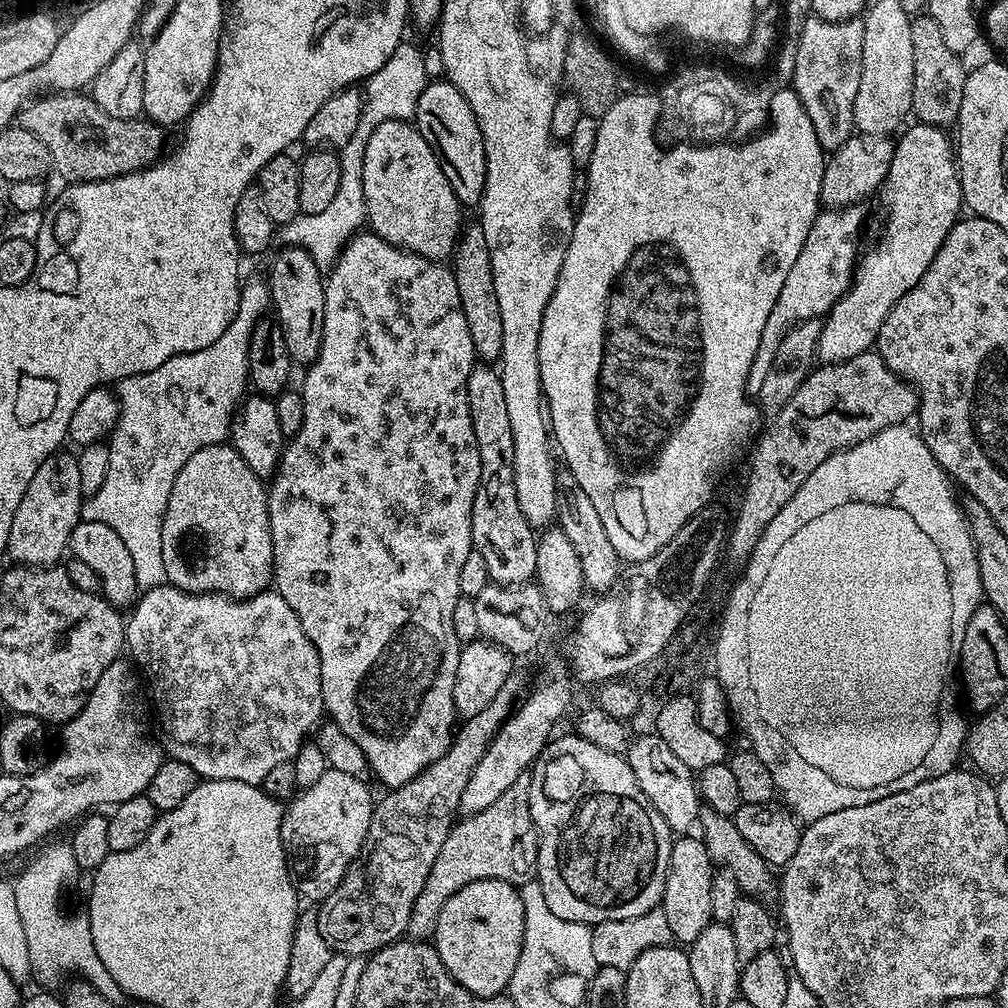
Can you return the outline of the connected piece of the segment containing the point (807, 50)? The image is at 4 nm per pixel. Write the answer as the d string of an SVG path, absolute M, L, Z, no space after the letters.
M811 15L802 26L802 38L798 38L798 58L794 61L794 78L791 87L798 94L802 106L806 106L806 114L810 114L810 122L814 122L814 134L818 134L818 142L824 147L825 153L837 152L845 142L854 135L856 123L854 122L854 98L858 98L858 82L862 82L862 42L864 41L864 22L863 19L853 18L850 20L823 20L821 16Z

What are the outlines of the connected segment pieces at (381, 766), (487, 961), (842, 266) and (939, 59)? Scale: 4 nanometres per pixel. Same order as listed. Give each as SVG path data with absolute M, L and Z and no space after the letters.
M371 230L361 231L344 245L343 252L340 253L336 263L331 265L330 271L327 273L324 286L322 346L318 350L316 361L307 365L305 372L308 373L304 376L304 388L302 387L304 405L306 406L306 418L302 418L302 430L298 430L298 434L285 443L284 452L280 456L280 467L276 469L275 476L271 477L270 487L267 489L270 534L272 535L272 545L274 546L272 579L275 591L279 592L282 598L286 598L290 610L294 610L294 614L298 614L298 622L302 622L302 630L306 630L306 636L310 638L310 642L318 650L320 669L322 670L322 698L324 699L325 713L329 717L332 715L332 720L340 727L342 735L349 736L360 747L360 752L368 759L368 764L372 767L373 774L385 784L385 789L388 790L400 788L406 782L410 782L415 778L418 773L431 766L447 750L449 744L452 743L454 725L458 720L452 695L454 694L454 678L458 674L458 662L460 661L462 645L454 634L454 606L462 598L460 587L458 586L458 578L462 571L462 566L466 563L466 558L474 551L472 547L472 507L474 506L474 498L476 497L476 491L480 485L480 475L482 474L478 442L474 438L474 422L470 418L470 402L468 401L468 379L477 360L474 342L470 338L470 326L466 326L466 314L462 314L462 302L458 298L456 273L452 271L451 267L439 260L428 260L425 256L419 256L413 252L405 252L402 248L395 248L390 242L386 242L381 236L377 236Z
M479 880L470 882L470 886L462 886L462 890L458 890L458 894L454 894L442 906L434 933L434 946L446 970L450 970L452 977L476 996L498 996L507 989L514 974L514 966L518 966L523 941L524 907L520 889L505 880Z
M841 206L824 210L817 215L814 226L810 226L810 234L806 234L806 242L802 245L802 254L798 254L790 274L786 274L786 282L782 282L782 294L778 294L778 302L774 302L770 318L766 318L762 339L758 341L758 354L754 354L754 362L750 362L749 397L759 397L762 382L770 370L770 362L774 362L774 354L787 332L803 320L827 316L828 311L843 298L844 291L852 282L858 249L861 247L860 227L864 224L862 209L860 206Z
M920 14L912 21L910 30L914 46L914 90L912 91L911 115L919 123L933 124L939 128L955 125L960 118L962 90L966 86L966 67L961 53L950 50L942 39L938 22L927 14Z

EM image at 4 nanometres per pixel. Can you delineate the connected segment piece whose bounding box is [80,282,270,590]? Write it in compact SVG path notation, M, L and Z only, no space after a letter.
M245 283L240 289L240 305L230 322L230 326L226 326L224 333L214 342L210 342L210 346L206 346L202 350L194 350L193 352L187 352L181 356L170 358L166 362L162 362L162 366L158 366L146 374L127 376L119 380L115 385L114 395L119 401L119 416L116 420L115 428L110 433L110 439L106 444L109 450L109 469L101 489L97 493L94 493L93 496L87 497L84 503L80 505L80 514L85 520L106 522L106 526L110 526L110 530L114 530L114 534L118 534L118 538L122 538L122 543L126 545L126 550L130 550L130 558L134 561L134 578L136 579L137 589L147 590L168 583L166 565L162 563L162 518L166 514L166 502L170 502L170 490L174 490L174 481L178 479L178 473L182 470L182 466L186 466L186 462L190 462L190 458L194 458L194 454L198 454L198 450L202 450L206 446L223 444L229 439L232 430L232 418L238 411L238 405L245 399L246 391L244 392L244 387L247 389L250 384L248 379L248 351L250 350L252 331L254 330L254 326L267 313L264 311L269 311L269 308L270 293L267 283Z

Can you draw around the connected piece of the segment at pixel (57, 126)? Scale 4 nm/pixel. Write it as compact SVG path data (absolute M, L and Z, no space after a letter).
M54 92L36 97L36 99L30 101L25 108L20 110L18 124L19 127L30 130L30 134L34 134L34 138L38 138L42 142L42 146L46 146L46 150L50 150L50 158L52 159L52 167L55 175L60 175L61 178L64 179L64 182L71 182L74 184L89 184L95 180L112 180L116 176L125 176L131 172L141 172L144 168L151 168L166 152L166 147L164 148L165 129L161 127L161 125L154 124L147 118L137 118L135 120L114 118L110 114L103 112L103 110L92 101L91 95L81 94L80 92Z

